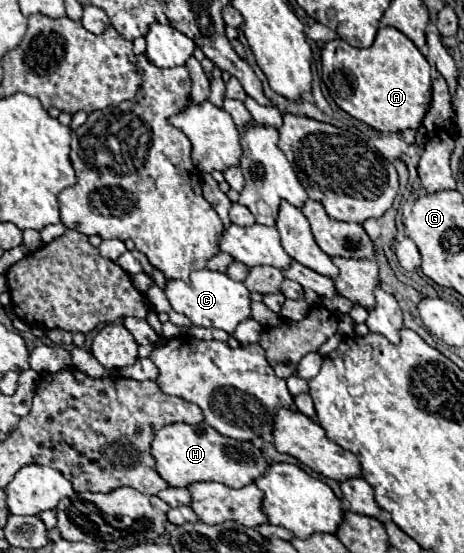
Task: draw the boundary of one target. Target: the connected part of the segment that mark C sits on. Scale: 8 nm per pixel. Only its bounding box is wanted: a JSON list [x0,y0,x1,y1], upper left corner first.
[166,269,250,335]

